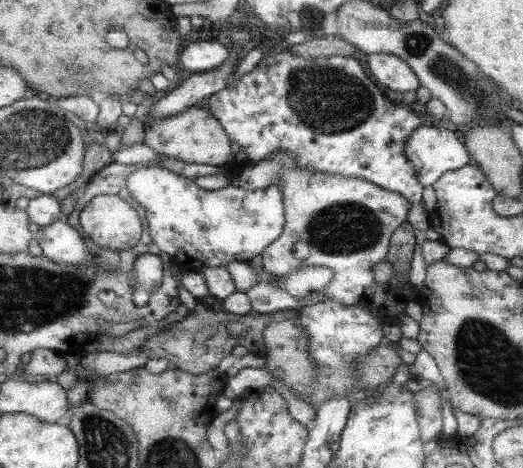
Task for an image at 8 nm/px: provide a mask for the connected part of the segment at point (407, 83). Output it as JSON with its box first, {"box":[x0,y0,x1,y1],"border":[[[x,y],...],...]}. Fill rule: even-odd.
{"box":[365,54,419,92],"border":[[[368,54],[365,69],[376,86],[389,88],[394,92],[415,91],[419,87],[417,76],[408,65],[391,54]]]}

